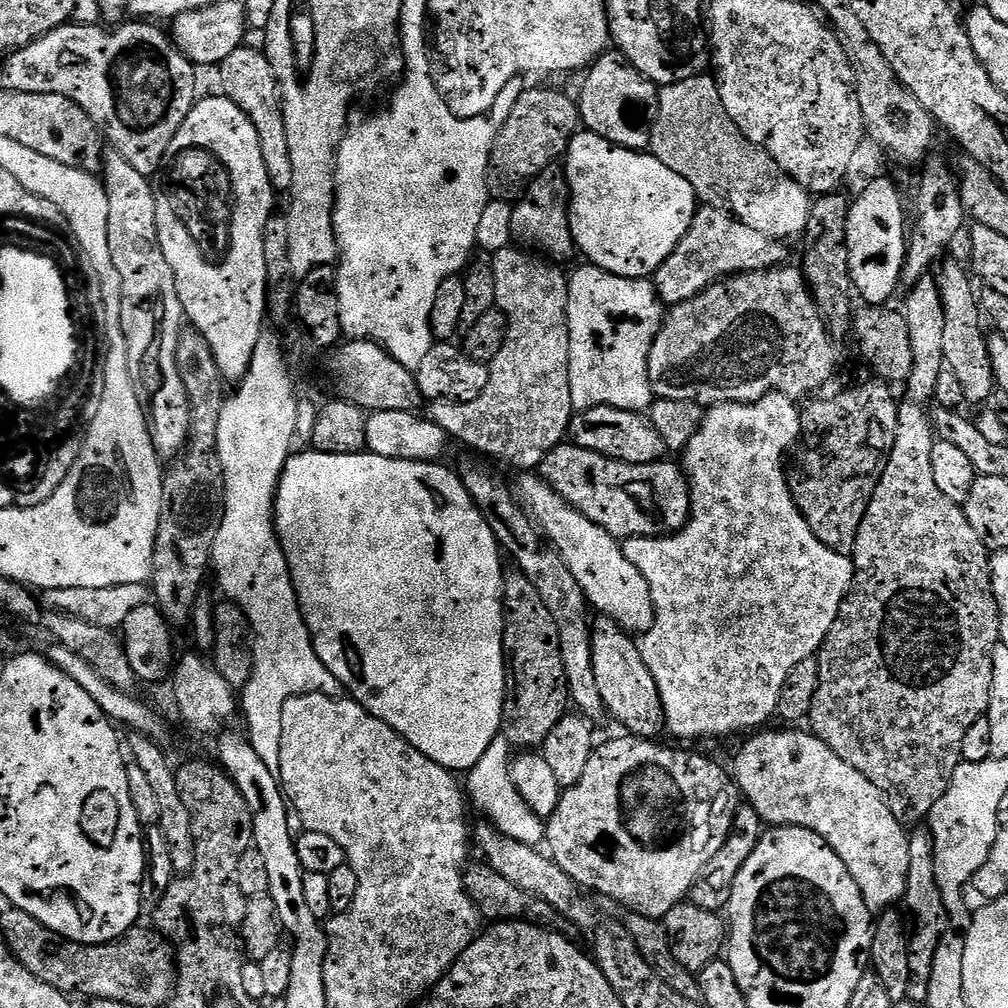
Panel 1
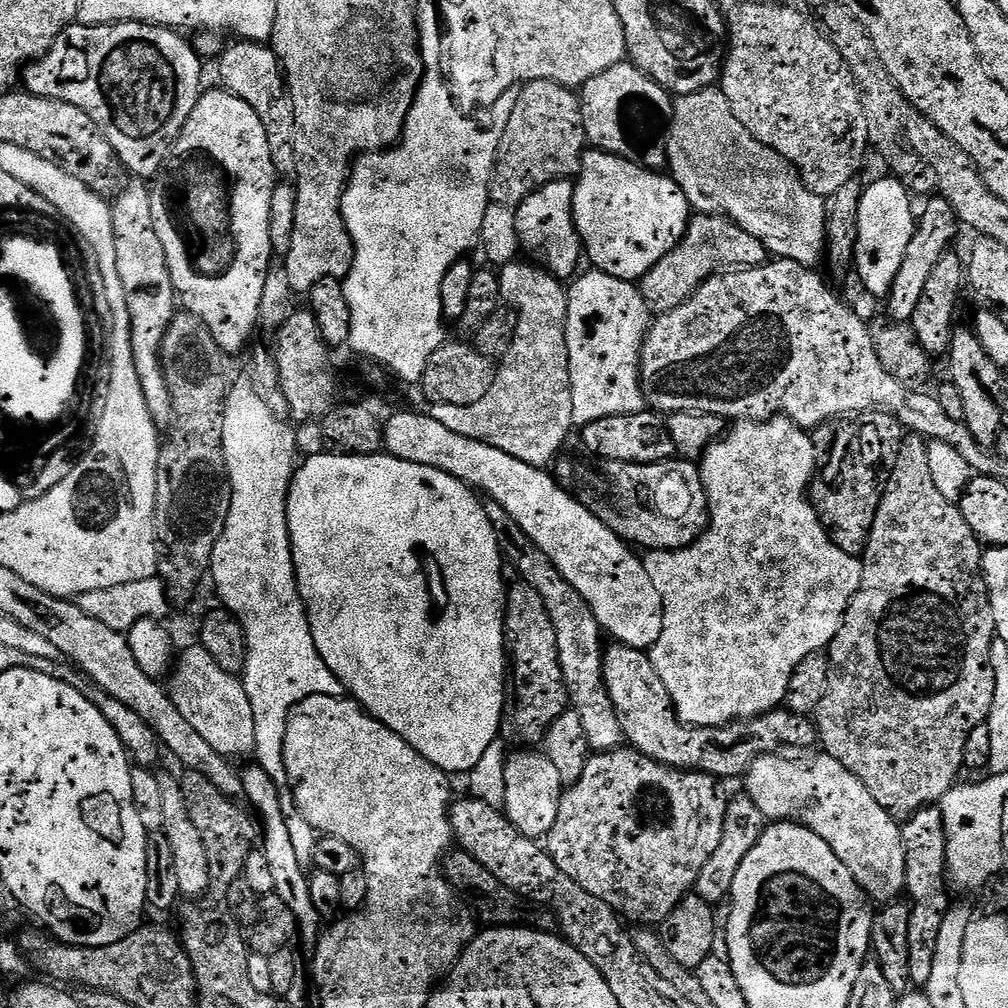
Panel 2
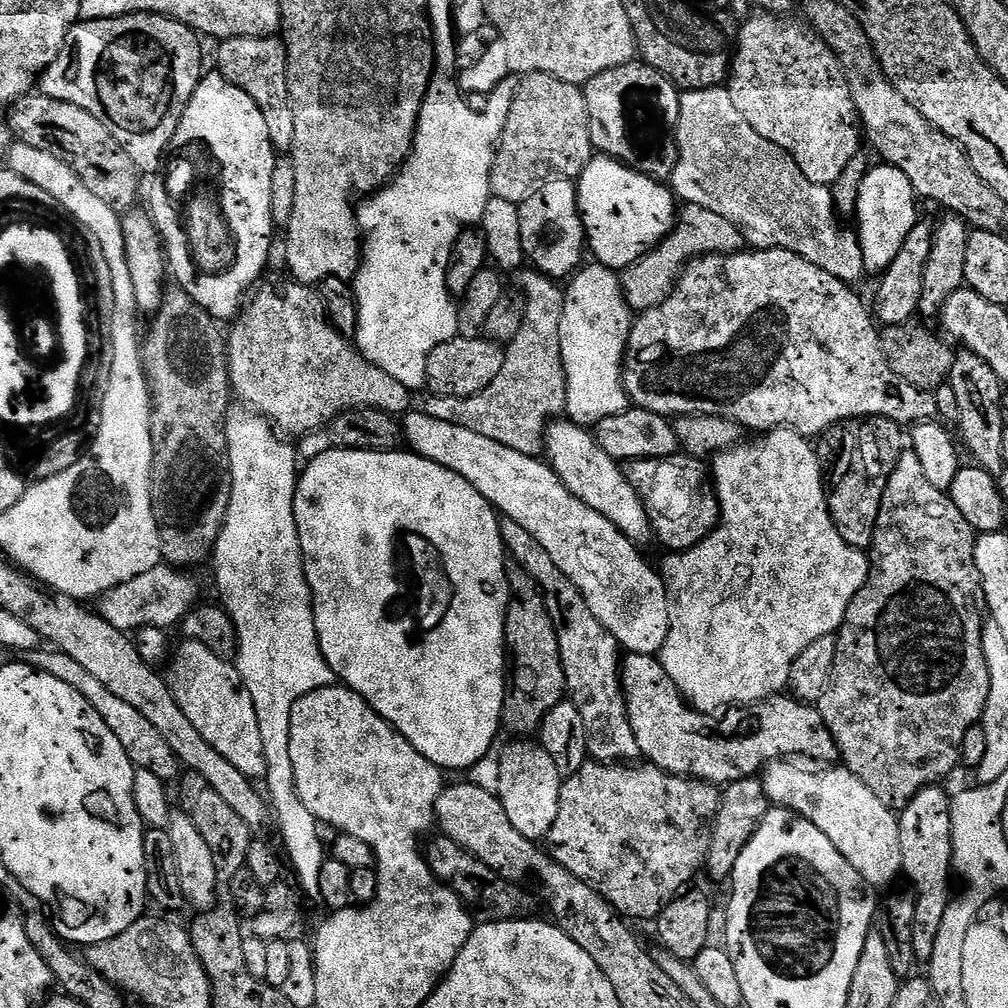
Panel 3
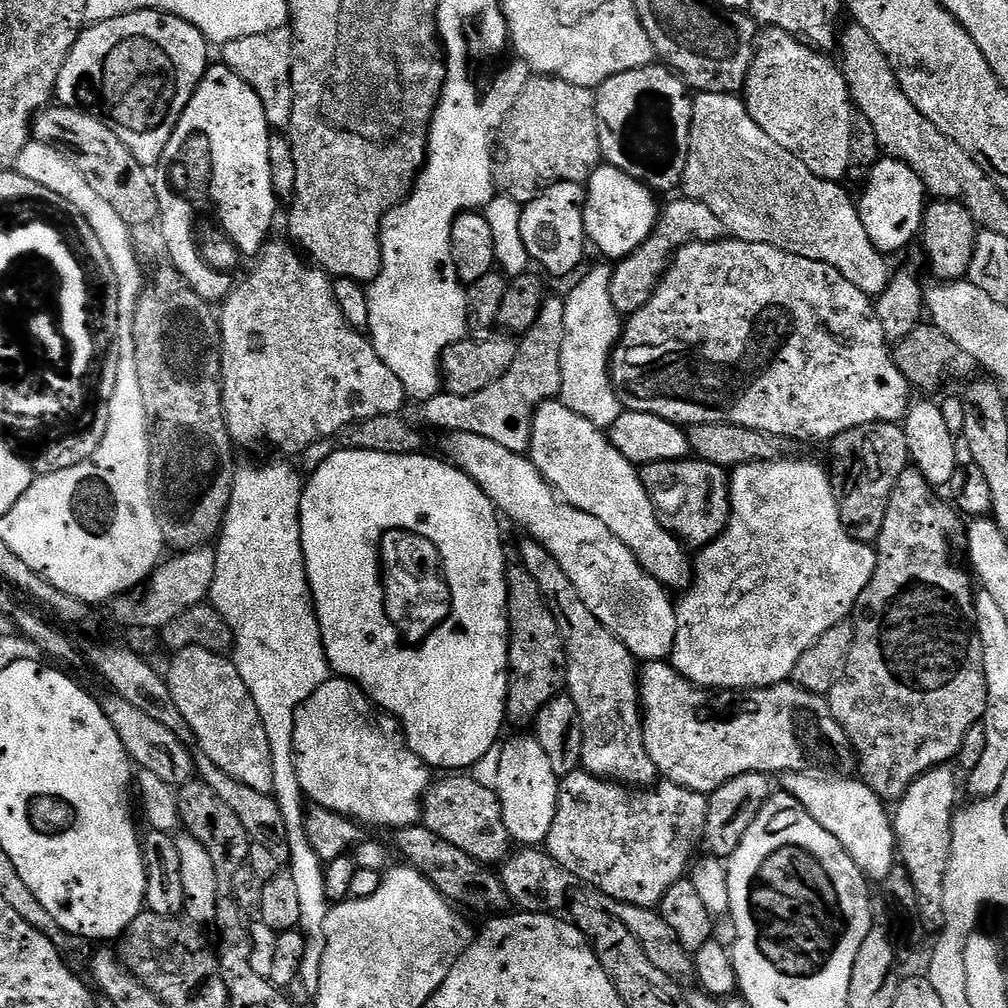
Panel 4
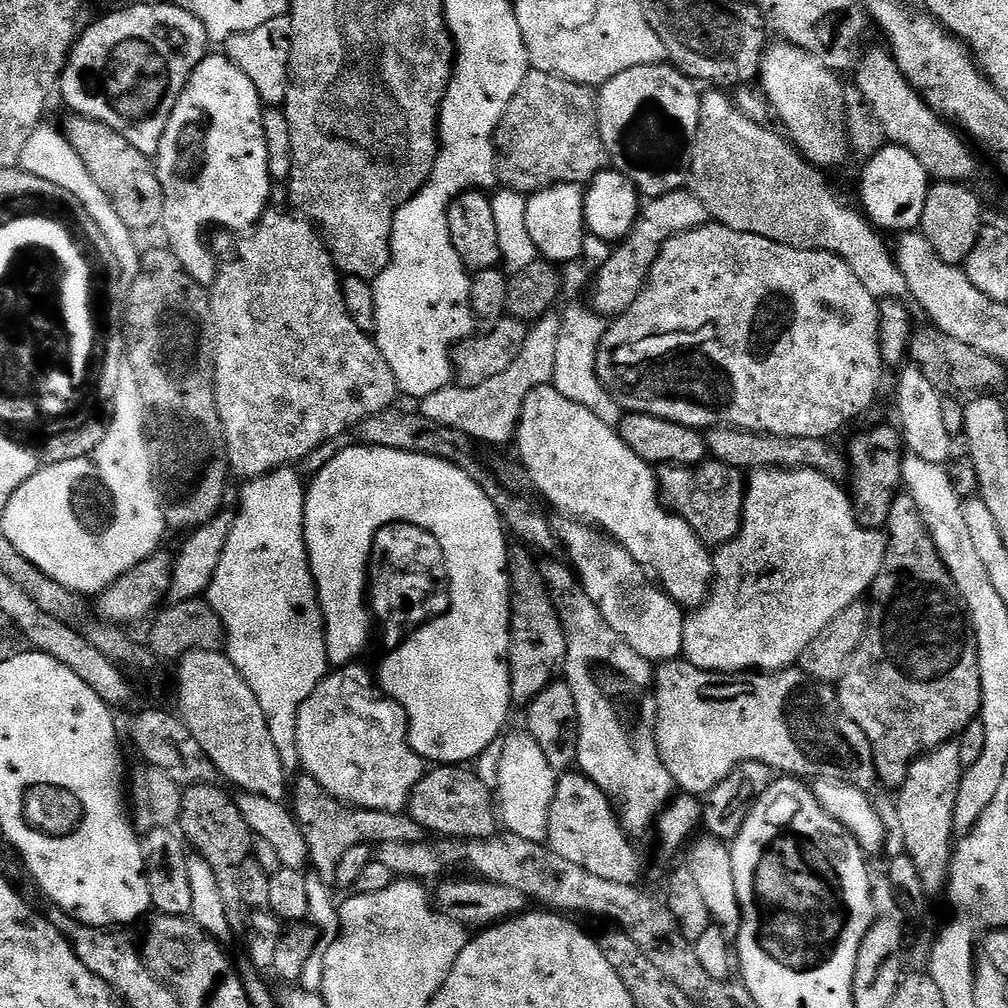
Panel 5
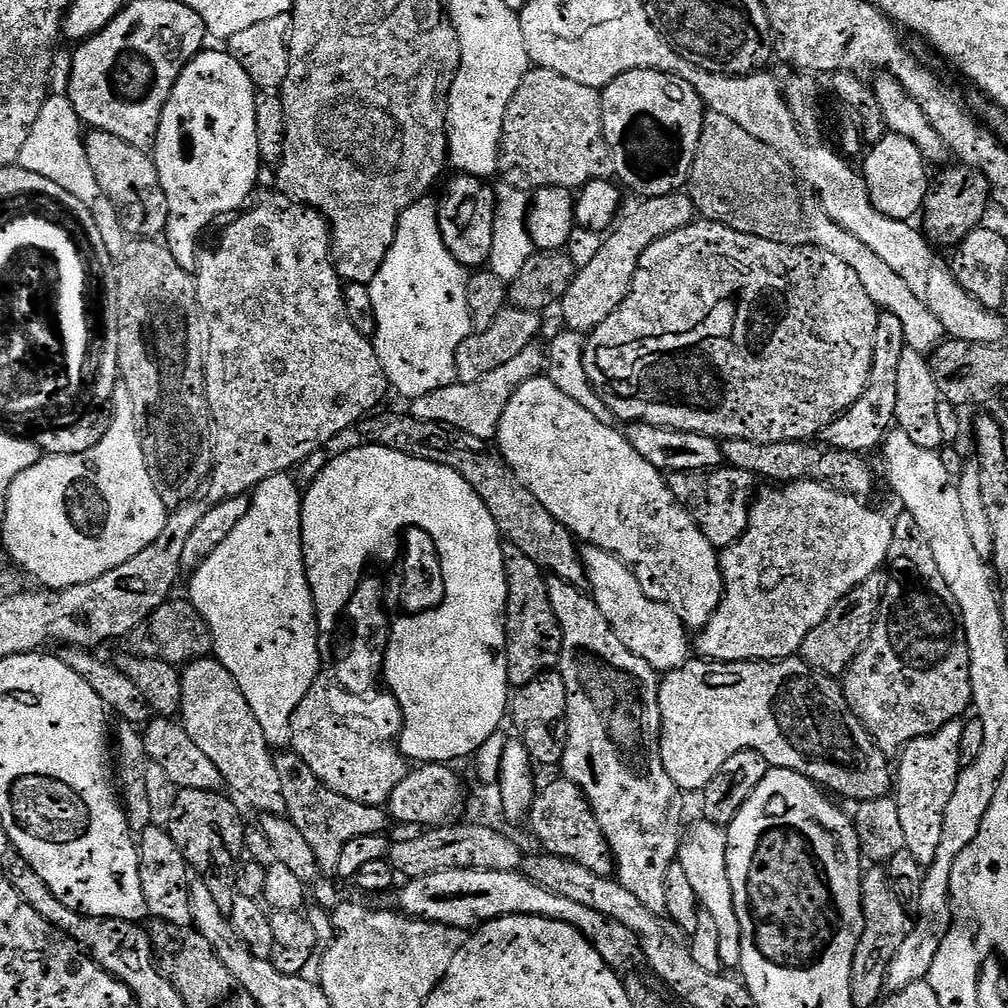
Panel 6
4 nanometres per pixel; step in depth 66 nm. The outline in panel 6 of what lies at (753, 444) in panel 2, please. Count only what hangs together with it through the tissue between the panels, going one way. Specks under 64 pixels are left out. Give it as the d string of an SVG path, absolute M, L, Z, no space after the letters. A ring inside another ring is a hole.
M797 480L795 484L785 484L783 486L769 487L769 492L761 491L753 499L752 508L748 512L748 525L742 535L730 545L729 548L720 552L720 569L724 579L724 597L720 600L720 605L716 613L708 619L706 626L699 629L694 636L694 648L701 657L706 660L717 660L723 664L730 662L746 662L747 660L791 660L797 655L806 642L806 634L818 626L830 614L830 610L854 586L866 582L870 574L881 571L888 560L888 551L891 550L894 537L892 537L892 524L880 512L875 512L872 508L867 508L863 499L848 496L845 492L836 492L833 488L826 487L813 480Z

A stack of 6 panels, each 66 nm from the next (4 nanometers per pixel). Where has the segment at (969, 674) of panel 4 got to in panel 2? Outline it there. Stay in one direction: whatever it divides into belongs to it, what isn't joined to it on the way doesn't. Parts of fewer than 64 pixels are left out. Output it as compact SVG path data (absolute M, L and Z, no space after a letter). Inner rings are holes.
M908 434L900 441L900 449L897 450L894 463L891 465L892 473L890 473L890 468L886 476L886 483L880 493L880 505L876 511L874 526L868 535L868 545L864 547L862 553L864 569L860 589L852 595L852 601L849 602L848 609L844 612L844 620L840 624L840 629L836 631L826 649L828 685L814 713L814 727L823 751L833 756L838 762L842 762L842 766L846 766L859 780L864 781L864 785L871 790L873 798L893 814L899 814L899 812L910 814L922 805L940 802L957 783L956 775L959 774L960 768L965 767L964 747L968 741L968 735L987 721L994 696L994 670L990 650L996 636L996 623L992 613L992 603L988 597L988 587L984 581L982 542L974 534L974 530L966 526L966 518L962 518L959 507L953 501L948 500L946 494L939 492L938 486L934 486L930 464L926 462L927 453L928 445L925 437ZM896 736L924 736L924 744L928 749L925 752L904 752L903 746L896 744ZM863 752L868 752L865 760Z

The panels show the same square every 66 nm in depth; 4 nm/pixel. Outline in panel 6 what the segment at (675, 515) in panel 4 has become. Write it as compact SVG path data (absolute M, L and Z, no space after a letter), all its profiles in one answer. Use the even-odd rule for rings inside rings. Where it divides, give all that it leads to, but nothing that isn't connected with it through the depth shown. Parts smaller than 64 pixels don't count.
M721 466L708 472L673 472L667 477L674 498L696 520L696 525L710 538L717 550L729 548L748 525L748 512L757 495L758 478L746 470Z

